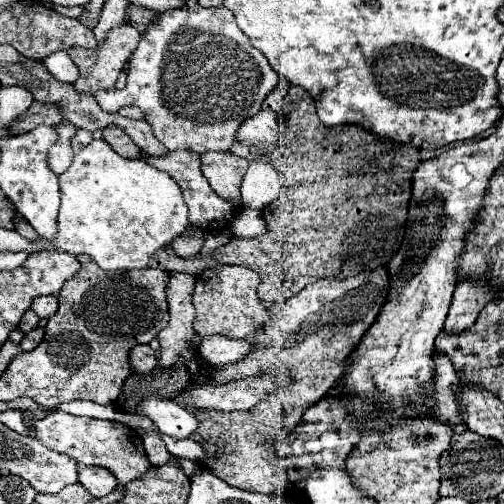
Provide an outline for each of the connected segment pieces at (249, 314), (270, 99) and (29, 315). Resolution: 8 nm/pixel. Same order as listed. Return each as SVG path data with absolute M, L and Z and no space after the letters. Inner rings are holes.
M223 265L207 271L207 277L201 275L193 291L195 319L193 329L197 335L223 335L229 339L245 339L261 329L269 321L269 309L257 297L259 275L253 269L241 265ZM201 287L202 289L198 289Z
M281 77L279 79L279 83L277 83L277 87L265 97L265 101L261 103L261 109L267 109L267 111L281 111L281 107L283 107L283 99L285 99L285 95L287 95L287 91L289 91L289 81L285 79L285 77Z
M29 309L29 311L23 315L23 319L19 321L19 329L21 329L23 333L33 331L37 325L39 325L39 317L37 317L37 313L31 311L31 309Z

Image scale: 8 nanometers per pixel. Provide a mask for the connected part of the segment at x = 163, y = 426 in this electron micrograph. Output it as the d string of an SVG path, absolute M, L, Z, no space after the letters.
M161 395L145 397L137 407L137 415L145 415L151 419L157 429L165 435L171 435L175 439L187 439L197 429L195 415L187 413L185 407L177 405L175 399L165 399Z

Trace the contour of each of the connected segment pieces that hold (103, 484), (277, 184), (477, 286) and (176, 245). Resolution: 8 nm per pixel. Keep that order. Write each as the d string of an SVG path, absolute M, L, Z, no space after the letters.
M81 467L79 469L79 483L93 497L109 495L117 487L115 477L111 477L111 473L107 473L105 469L99 469L99 467Z
M251 161L241 183L241 199L249 209L261 211L269 205L281 191L281 179L271 163Z
M459 281L449 307L445 329L457 333L471 327L481 309L493 297L495 293L491 293L491 285L487 285L487 281Z
M193 227L193 229L187 231L187 235L175 237L173 243L171 243L171 247L173 247L175 253L181 255L181 257L193 257L193 255L197 255L197 253L201 251L203 243L205 243L205 235L203 235L203 231Z

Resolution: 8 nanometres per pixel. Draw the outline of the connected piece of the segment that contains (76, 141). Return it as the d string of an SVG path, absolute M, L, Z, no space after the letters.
M77 129L77 133L73 135L71 139L71 145L73 145L73 151L79 153L81 147L85 147L85 143L91 143L93 141L93 133L91 131L85 131L85 129Z

